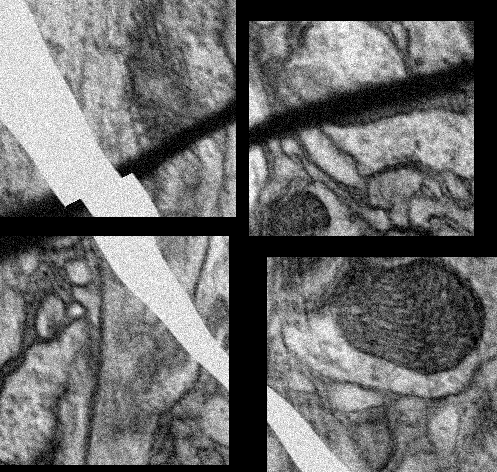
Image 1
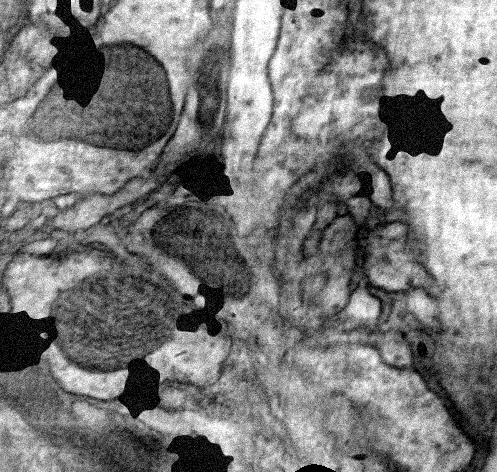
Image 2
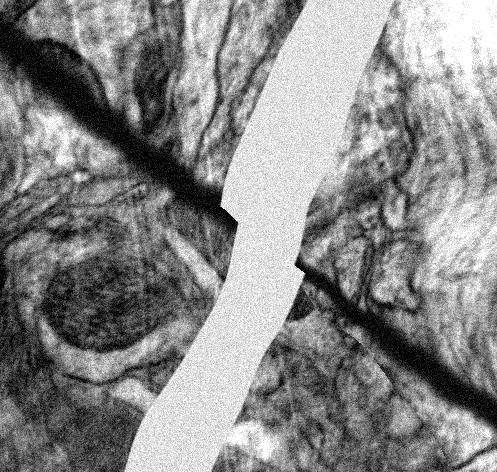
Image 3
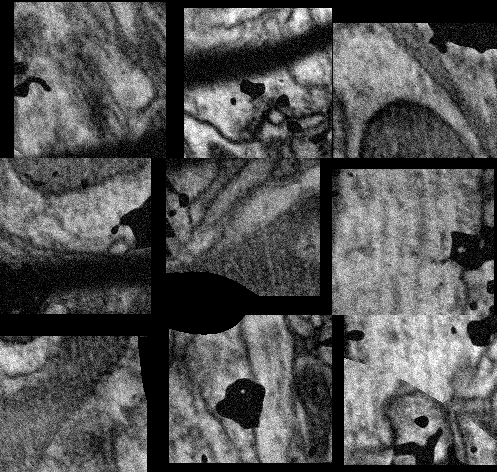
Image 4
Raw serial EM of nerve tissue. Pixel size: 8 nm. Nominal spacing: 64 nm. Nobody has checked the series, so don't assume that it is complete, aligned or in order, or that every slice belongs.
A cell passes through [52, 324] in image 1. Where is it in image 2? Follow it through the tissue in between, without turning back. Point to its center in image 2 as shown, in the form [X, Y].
[394, 349]

